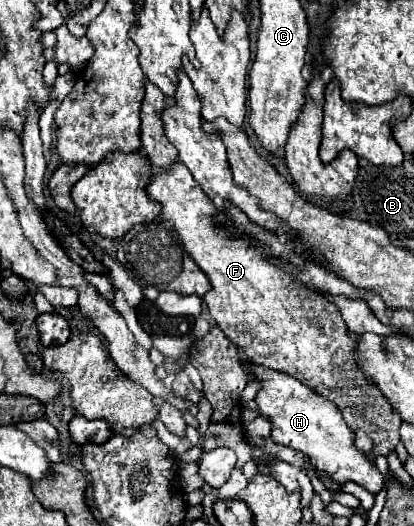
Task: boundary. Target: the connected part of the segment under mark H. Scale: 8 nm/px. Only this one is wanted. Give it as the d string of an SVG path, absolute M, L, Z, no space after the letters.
M260 365L252 367L260 379L260 391L256 395L256 403L260 415L272 421L272 441L278 445L292 447L306 457L320 469L326 471L334 481L348 483L354 481L362 485L372 495L384 489L384 477L376 469L376 465L364 457L362 451L354 447L354 431L342 419L342 413L334 403L318 395L314 389L302 385L298 379L278 373L274 369L266 369Z

